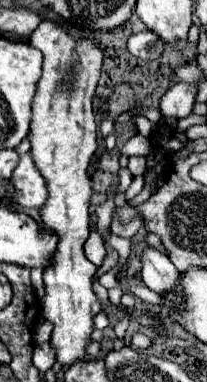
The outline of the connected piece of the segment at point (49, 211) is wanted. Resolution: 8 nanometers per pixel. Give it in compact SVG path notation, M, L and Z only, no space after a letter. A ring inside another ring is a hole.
M44 20L30 36L30 44L44 54L42 78L32 100L32 120L28 134L32 144L32 160L48 188L48 198L40 208L40 226L58 238L56 250L52 254L52 266L46 266L42 274L46 294L40 306L42 316L54 322L50 342L56 348L56 360L68 366L86 358L86 346L90 344L90 334L94 330L92 318L102 308L100 300L92 292L92 276L96 266L86 260L84 242L90 234L88 208L92 196L92 178L88 176L88 166L98 148L92 96L98 86L104 52L98 40L70 36L66 28L54 20ZM72 64L76 64L78 80L72 86L64 86L66 70Z

